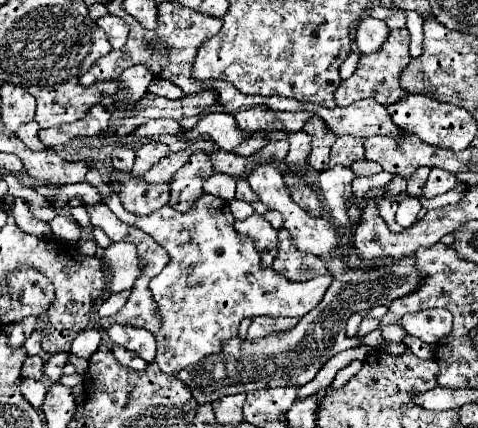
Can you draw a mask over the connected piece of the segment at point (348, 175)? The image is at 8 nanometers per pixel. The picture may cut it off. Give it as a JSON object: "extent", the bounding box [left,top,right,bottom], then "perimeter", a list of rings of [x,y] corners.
{"extent":[318,165,354,247],"perimeter":[[[342,165],[320,171],[318,175],[318,187],[322,189],[324,203],[332,215],[332,221],[340,227],[344,247],[348,247],[352,237],[352,223],[350,223],[350,217],[346,215],[346,201],[352,197],[352,187],[350,187],[352,179],[354,179],[354,173]]]}

